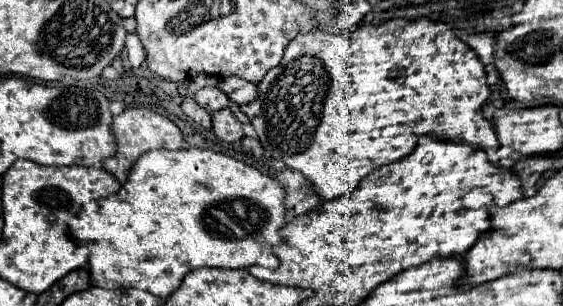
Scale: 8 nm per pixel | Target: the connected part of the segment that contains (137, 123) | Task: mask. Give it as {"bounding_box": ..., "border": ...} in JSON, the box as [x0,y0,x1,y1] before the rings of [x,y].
{"bounding_box":[103,108,185,184],"border":[[[129,108],[125,112],[121,112],[119,116],[113,118],[113,132],[115,132],[115,138],[117,138],[117,154],[113,158],[107,158],[103,162],[105,170],[111,172],[121,184],[127,182],[127,176],[133,168],[133,164],[137,162],[139,156],[143,156],[145,152],[149,150],[155,150],[155,148],[167,148],[167,150],[179,150],[185,146],[185,140],[183,140],[183,134],[181,130],[165,116],[153,112],[153,110],[147,110],[147,108]]]}

